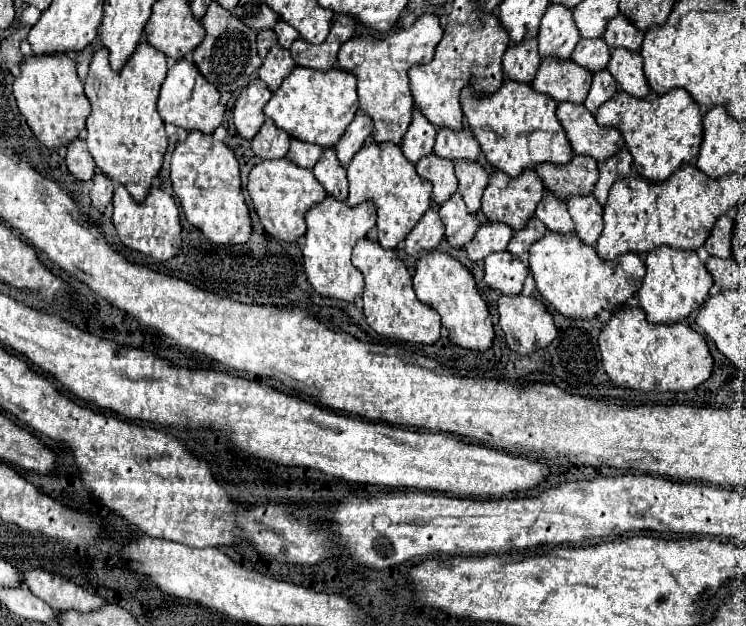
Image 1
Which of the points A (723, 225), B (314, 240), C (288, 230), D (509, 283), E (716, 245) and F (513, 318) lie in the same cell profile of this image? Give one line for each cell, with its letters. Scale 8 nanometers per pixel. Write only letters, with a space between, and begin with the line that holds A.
A E
B
C
D
F

